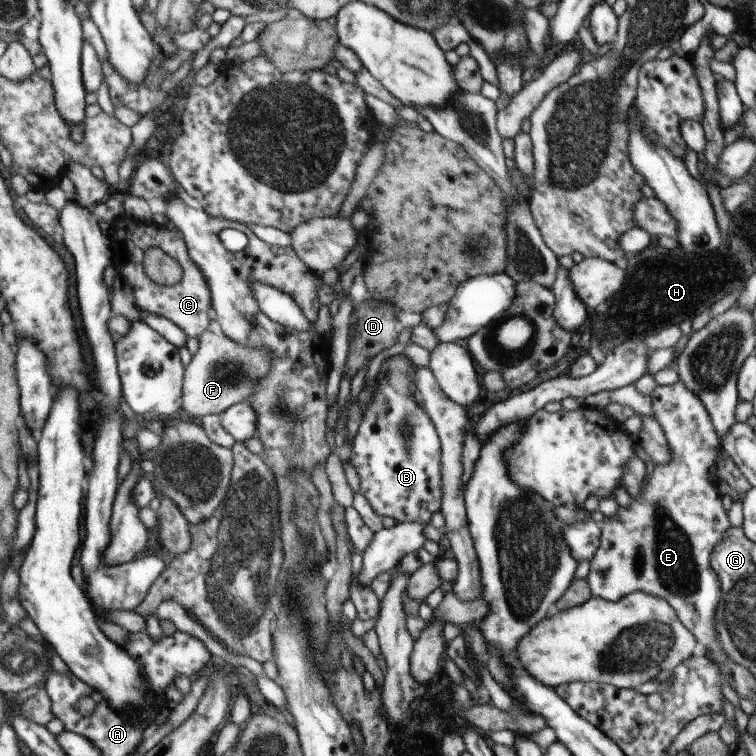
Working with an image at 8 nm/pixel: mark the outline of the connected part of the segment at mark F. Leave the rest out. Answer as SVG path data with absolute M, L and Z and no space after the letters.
M209 328L200 336L199 344L198 351L186 367L183 387L182 408L195 420L205 415L221 415L232 406L247 401L258 379L270 371L270 359L272 358L265 347L251 348L239 344L225 335L215 334Z

